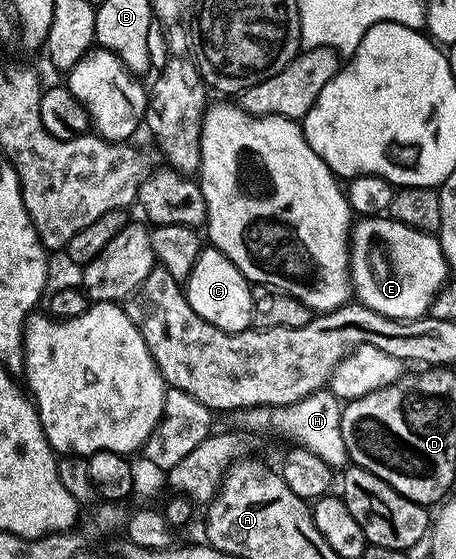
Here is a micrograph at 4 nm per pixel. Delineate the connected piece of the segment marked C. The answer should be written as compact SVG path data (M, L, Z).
M211 246L201 247L200 257L194 262L194 270L190 270L186 281L186 295L194 314L198 314L206 322L218 326L218 330L227 332L247 332L252 325L252 291L253 285L222 254Z

